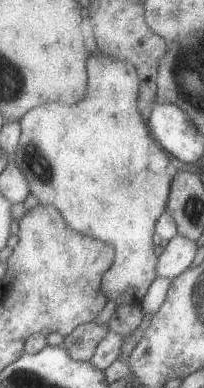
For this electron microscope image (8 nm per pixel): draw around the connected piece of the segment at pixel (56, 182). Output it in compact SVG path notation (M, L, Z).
M98 50L94 56L90 56L90 94L88 94L88 98L82 100L82 104L72 104L72 106L70 104L44 104L42 108L36 108L34 112L24 116L21 120L23 122L23 137L16 150L16 160L20 163L24 172L27 172L26 176L30 179L32 193L40 200L40 204L62 208L62 212L66 212L66 220L70 220L70 224L74 224L74 228L78 232L84 232L88 236L100 236L102 240L106 240L106 242L116 246L116 262L109 270L109 274L105 276L103 287L111 299L117 299L117 308L125 302L142 304L156 279L160 278L158 267L161 258L156 256L154 236L157 233L158 219L169 208L170 187L173 182L172 174L170 174L171 154L154 136L150 122L146 122L146 118L142 116L142 108L140 108L141 82L141 72L134 63L119 59L103 50Z

